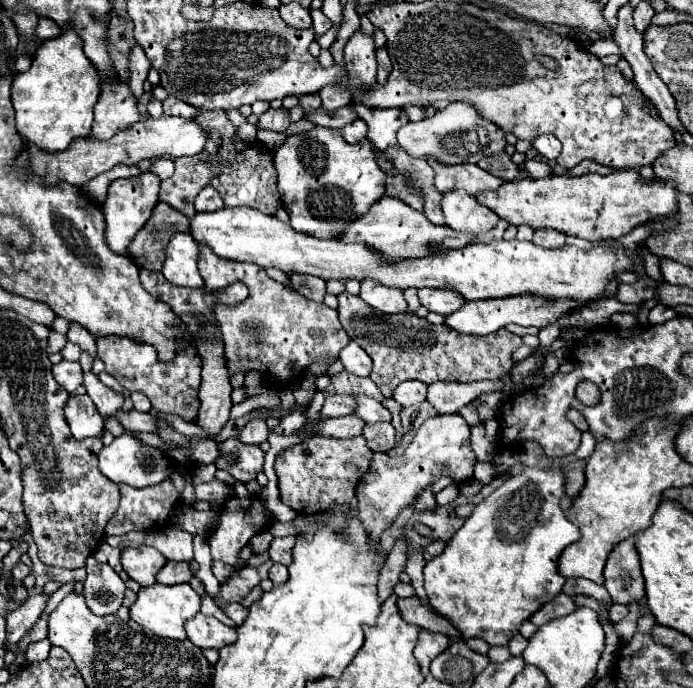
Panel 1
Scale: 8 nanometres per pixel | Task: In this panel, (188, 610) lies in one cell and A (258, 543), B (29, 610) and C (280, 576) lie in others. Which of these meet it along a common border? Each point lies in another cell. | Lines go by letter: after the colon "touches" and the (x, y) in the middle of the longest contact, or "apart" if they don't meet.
A: apart
B: apart
C: apart

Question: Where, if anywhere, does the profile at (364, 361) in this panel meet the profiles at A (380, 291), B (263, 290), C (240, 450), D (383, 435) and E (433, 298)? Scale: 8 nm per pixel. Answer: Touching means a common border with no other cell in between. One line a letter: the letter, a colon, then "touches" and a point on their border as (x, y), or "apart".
A: apart
B: touches (342, 348)
C: apart
D: apart
E: apart

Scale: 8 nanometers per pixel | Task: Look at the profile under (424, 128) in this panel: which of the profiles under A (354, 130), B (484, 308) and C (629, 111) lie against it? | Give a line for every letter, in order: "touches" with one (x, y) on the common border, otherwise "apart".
A: apart
B: apart
C: touches (476, 111)

